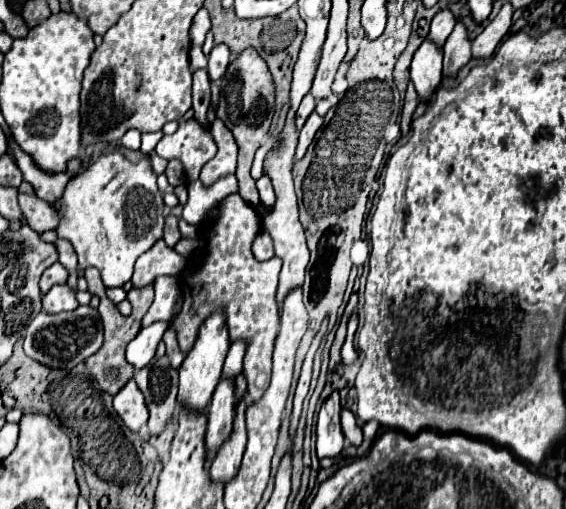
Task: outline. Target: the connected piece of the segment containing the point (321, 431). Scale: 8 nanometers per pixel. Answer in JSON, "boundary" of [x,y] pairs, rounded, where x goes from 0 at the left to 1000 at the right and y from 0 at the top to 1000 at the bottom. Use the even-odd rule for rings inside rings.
{"boundary":[[[590,768],[569,796],[558,831],[558,894],[562,902],[590,902],[601,894],[608,855],[601,839],[601,780]]]}

